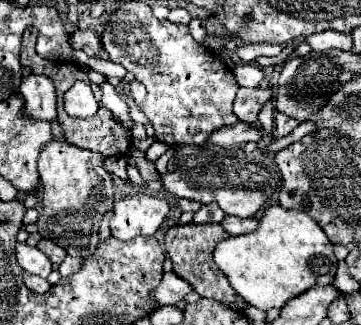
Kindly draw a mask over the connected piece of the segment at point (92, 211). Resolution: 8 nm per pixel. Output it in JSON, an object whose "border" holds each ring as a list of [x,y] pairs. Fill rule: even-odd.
{"border":[[[51,140],[39,154],[39,174],[43,184],[43,210],[39,216],[39,234],[51,238],[67,250],[69,256],[89,258],[97,244],[97,228],[105,212],[113,210],[115,188],[113,176],[103,166],[103,154],[65,144],[65,140]]]}

